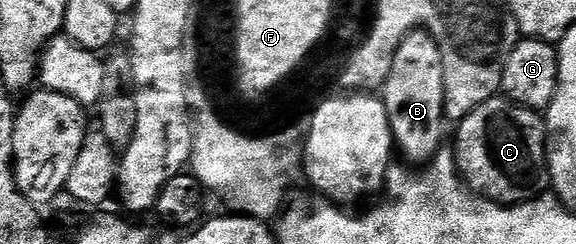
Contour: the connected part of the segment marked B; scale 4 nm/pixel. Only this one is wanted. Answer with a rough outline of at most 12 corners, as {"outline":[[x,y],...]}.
{"outline":[[409,32],[380,89],[397,151],[414,166],[443,147],[444,62]]}

